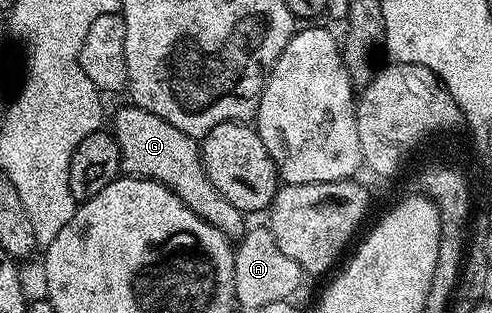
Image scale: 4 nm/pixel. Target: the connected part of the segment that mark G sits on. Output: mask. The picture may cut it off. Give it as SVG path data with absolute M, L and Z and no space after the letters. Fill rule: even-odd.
M136 105L128 106L121 107L114 113L113 127L111 126L111 134L115 136L119 145L122 172L129 177L154 179L156 183L162 183L167 189L171 189L171 193L175 193L179 197L179 201L183 201L183 205L187 205L187 209L191 209L191 213L195 213L199 217L203 217L203 221L215 225L215 229L228 235L230 240L240 240L247 230L246 216L239 209L235 209L235 205L231 205L231 201L227 201L227 197L223 197L223 193L219 193L219 189L215 189L215 185L211 185L211 177L207 177L205 166L201 160L201 148L198 140L194 136L175 129L175 125L167 125L167 121L163 121L163 117L155 117L155 113L147 113L147 109Z

